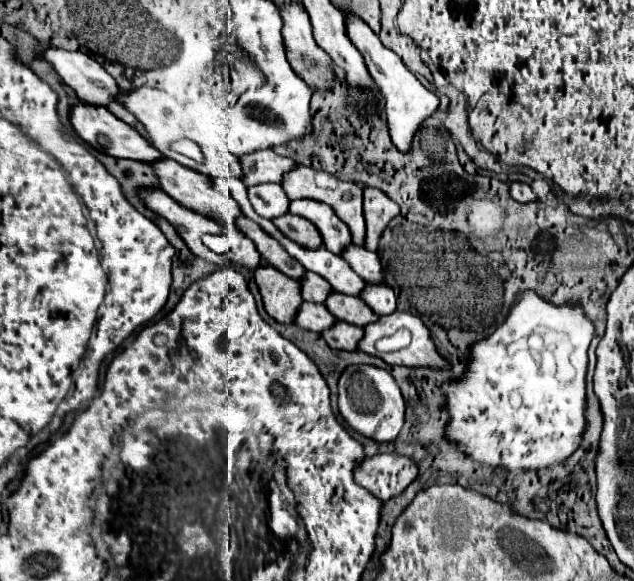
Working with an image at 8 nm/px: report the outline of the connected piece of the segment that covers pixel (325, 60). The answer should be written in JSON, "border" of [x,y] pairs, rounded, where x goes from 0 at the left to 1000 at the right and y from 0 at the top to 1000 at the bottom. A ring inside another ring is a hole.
{"border":[[[461,5],[461,12],[445,12],[442,15],[445,22],[445,33],[448,33],[448,46],[445,46],[445,64],[448,64],[448,77],[451,77],[451,95],[454,95],[454,105],[464,119],[464,126],[483,139],[483,146],[502,160],[502,157],[521,157],[533,133],[530,133],[530,115],[524,108],[524,102],[514,95],[511,84],[505,84],[492,64],[492,43],[489,43],[489,33],[483,26],[483,19],[476,15],[473,5]]]}

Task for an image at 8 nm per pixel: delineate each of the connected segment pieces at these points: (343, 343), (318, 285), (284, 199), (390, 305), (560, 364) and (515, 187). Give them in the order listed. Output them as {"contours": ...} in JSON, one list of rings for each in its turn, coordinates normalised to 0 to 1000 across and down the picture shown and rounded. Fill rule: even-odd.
{"contours":[[[[530,552],[527,563],[508,573],[511,587],[524,601],[539,601],[539,604],[565,604],[565,587],[574,580],[571,563],[558,563],[546,552]]],[[[479,473],[476,487],[476,511],[486,522],[511,522],[517,515],[517,508],[524,504],[524,494],[517,494],[517,487],[511,487],[511,480],[505,480],[505,473]]],[[[420,315],[410,322],[391,322],[391,336],[394,336],[394,349],[401,363],[426,380],[454,367],[457,343],[448,332],[445,318]]],[[[580,491],[568,511],[593,542],[615,542],[625,535],[625,511],[612,491]]],[[[826,501],[820,504],[820,515],[817,522],[808,528],[804,542],[798,546],[798,552],[782,563],[782,570],[767,580],[763,587],[754,587],[741,611],[738,611],[738,642],[726,652],[726,656],[713,656],[710,663],[700,666],[703,673],[703,687],[707,687],[707,711],[710,711],[710,728],[707,728],[707,756],[713,756],[716,762],[726,766],[726,773],[751,790],[751,793],[760,793],[773,804],[789,804],[795,800],[798,807],[804,811],[830,811],[830,807],[861,807],[868,800],[883,800],[893,787],[902,783],[902,776],[909,776],[912,762],[915,762],[915,749],[921,742],[921,680],[924,680],[924,659],[921,659],[921,649],[924,649],[924,628],[927,628],[927,594],[931,594],[931,583],[937,580],[937,559],[934,552],[921,542],[921,535],[912,528],[912,525],[886,525],[886,528],[877,528],[871,522],[861,522],[855,511],[849,511],[845,504],[839,501]]],[[[804,315],[804,336],[820,346],[820,349],[839,349],[839,346],[849,346],[849,339],[839,332],[836,318],[830,315]]]]}

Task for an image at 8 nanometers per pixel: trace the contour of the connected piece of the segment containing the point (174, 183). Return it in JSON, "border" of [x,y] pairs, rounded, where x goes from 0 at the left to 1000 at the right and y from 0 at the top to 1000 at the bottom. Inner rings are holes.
{"border":[[[252,274],[252,277],[246,277],[240,287],[243,287],[243,294],[246,294],[249,308],[252,308],[252,322],[259,325],[259,332],[262,332],[265,339],[271,339],[281,353],[297,356],[300,363],[315,367],[315,370],[322,370],[322,373],[328,373],[328,377],[347,380],[347,384],[353,384],[353,387],[369,387],[372,377],[382,373],[382,363],[379,363],[372,343],[366,339],[366,332],[347,336],[347,332],[338,325],[338,318],[331,315],[328,305],[322,305],[322,301],[303,294],[303,291],[293,291],[293,287],[281,284],[278,277],[268,277],[268,274]]]}

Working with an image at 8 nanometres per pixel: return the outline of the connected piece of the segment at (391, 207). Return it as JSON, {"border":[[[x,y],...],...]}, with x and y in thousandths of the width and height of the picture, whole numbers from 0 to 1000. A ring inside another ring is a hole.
{"border":[[[574,325],[574,373],[577,373],[577,422],[584,432],[596,432],[599,408],[609,387],[631,370],[628,349],[621,349],[599,325]]]}

